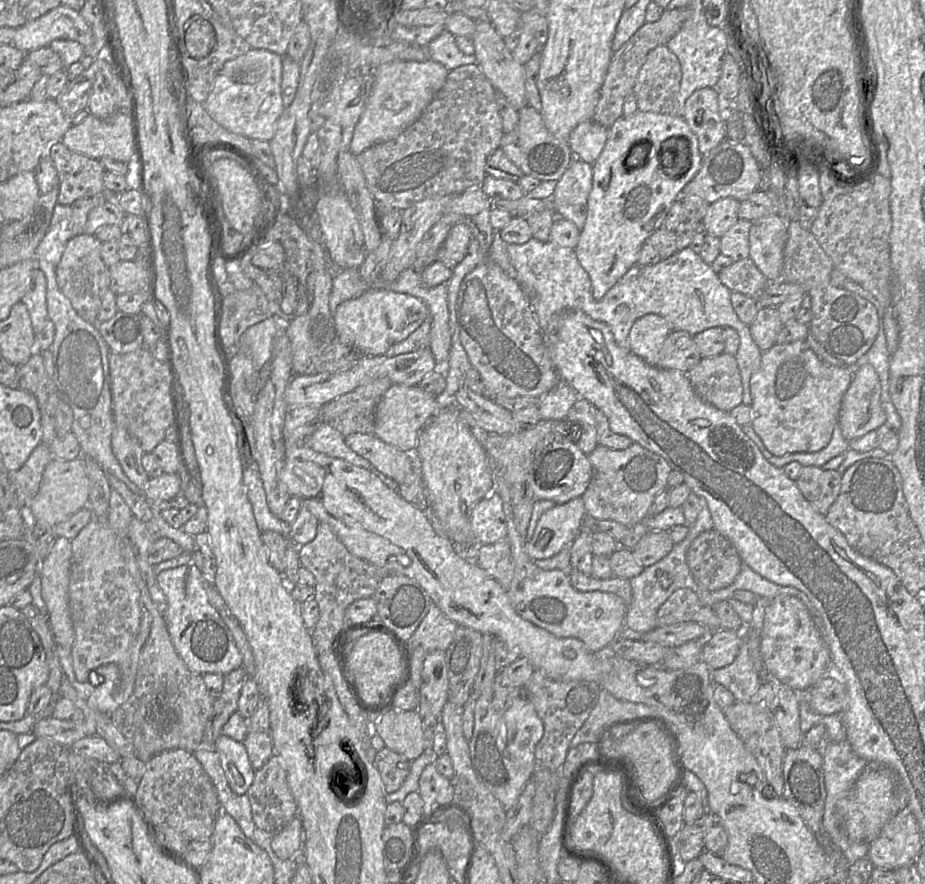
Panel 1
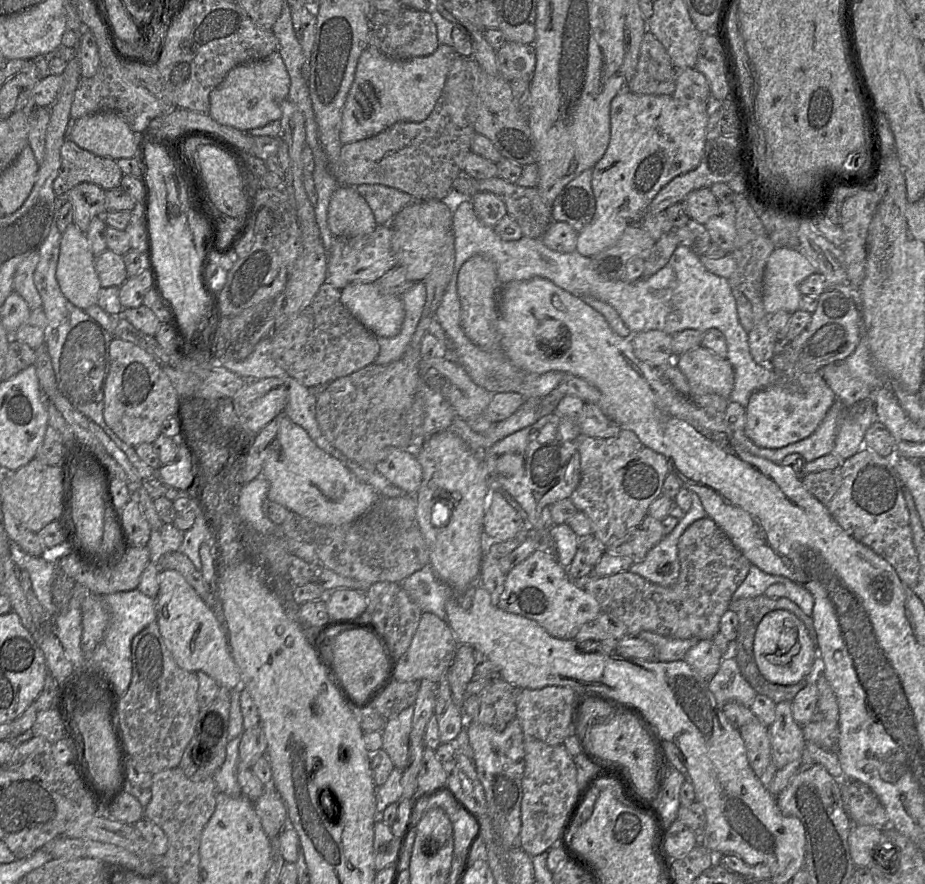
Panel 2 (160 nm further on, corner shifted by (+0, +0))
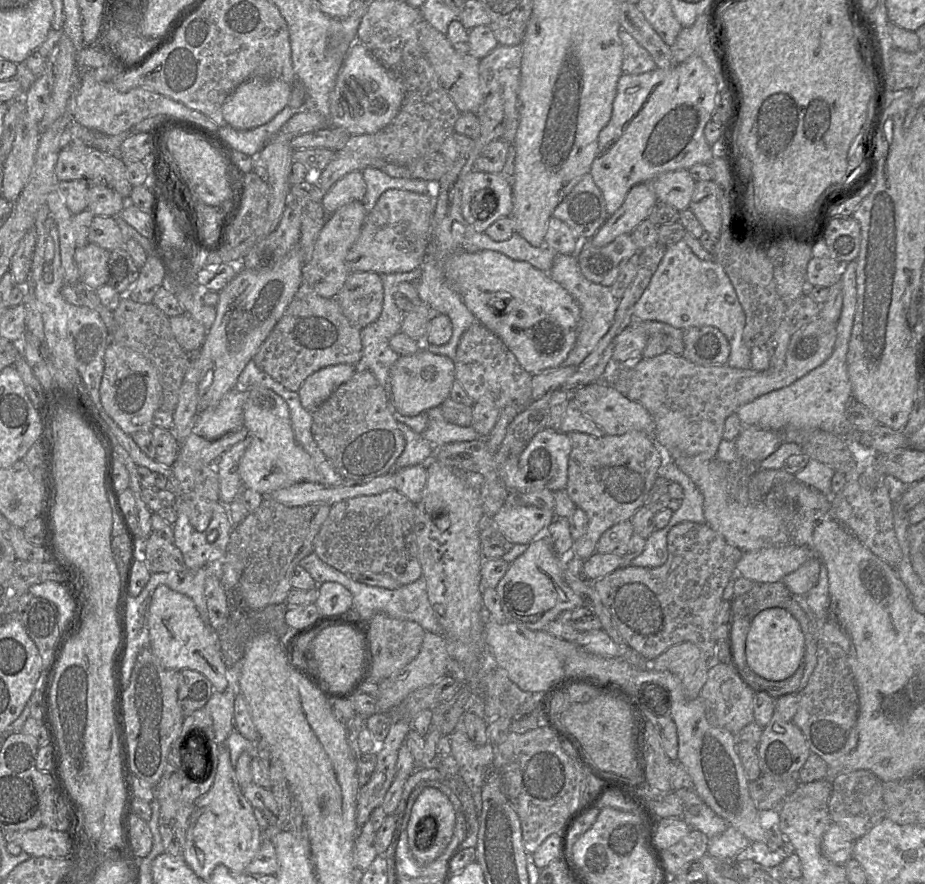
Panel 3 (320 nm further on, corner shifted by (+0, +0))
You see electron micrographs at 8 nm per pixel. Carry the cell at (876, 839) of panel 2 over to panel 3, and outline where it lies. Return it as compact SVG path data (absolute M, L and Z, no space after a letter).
M831 824L821 841L821 853L830 862L844 865L852 858L854 840L842 827Z

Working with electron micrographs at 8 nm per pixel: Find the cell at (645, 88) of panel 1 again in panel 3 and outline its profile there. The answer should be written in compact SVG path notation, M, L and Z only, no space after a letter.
M621 29L619 37L623 46L623 73L637 75L657 68L649 52L627 31Z

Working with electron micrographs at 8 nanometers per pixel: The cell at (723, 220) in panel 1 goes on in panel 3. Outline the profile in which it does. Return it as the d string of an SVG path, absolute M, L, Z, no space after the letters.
M679 169L659 175L650 185L658 201L681 211L689 208L695 183L688 169Z

